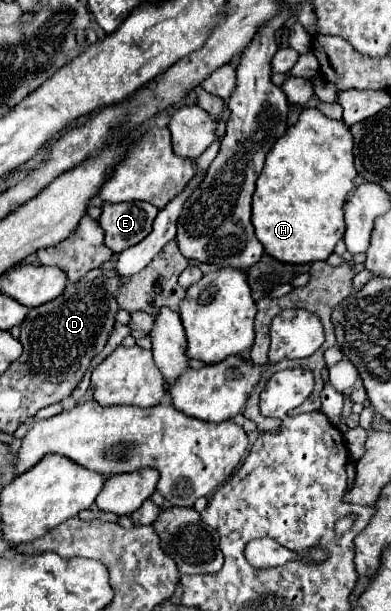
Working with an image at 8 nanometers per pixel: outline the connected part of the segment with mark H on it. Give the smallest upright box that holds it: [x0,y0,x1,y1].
[253,109,357,263]

